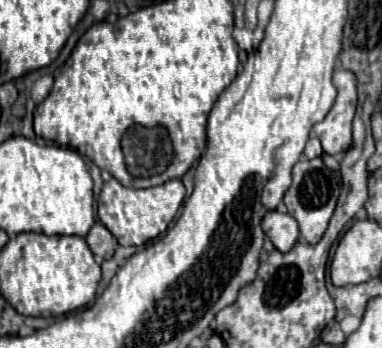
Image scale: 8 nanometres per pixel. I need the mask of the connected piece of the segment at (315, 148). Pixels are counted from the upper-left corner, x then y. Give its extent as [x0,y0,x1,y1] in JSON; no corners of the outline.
[305,134,323,158]

